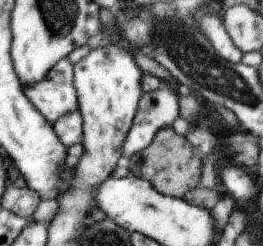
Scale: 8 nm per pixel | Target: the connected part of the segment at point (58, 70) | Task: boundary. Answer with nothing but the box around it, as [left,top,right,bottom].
[22,58,79,124]

